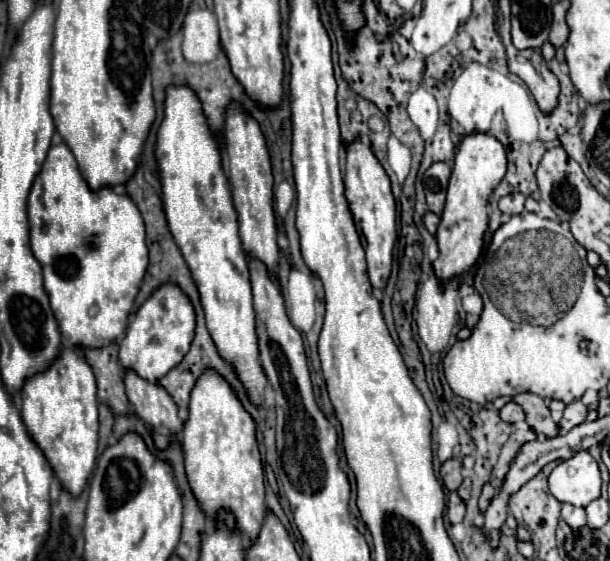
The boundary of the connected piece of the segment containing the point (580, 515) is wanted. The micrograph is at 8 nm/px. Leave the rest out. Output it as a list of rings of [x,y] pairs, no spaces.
[[[563,503],[563,511],[561,511],[561,519],[571,525],[571,529],[581,529],[587,525],[587,519],[585,519],[585,509],[581,507],[573,507],[569,503]]]

